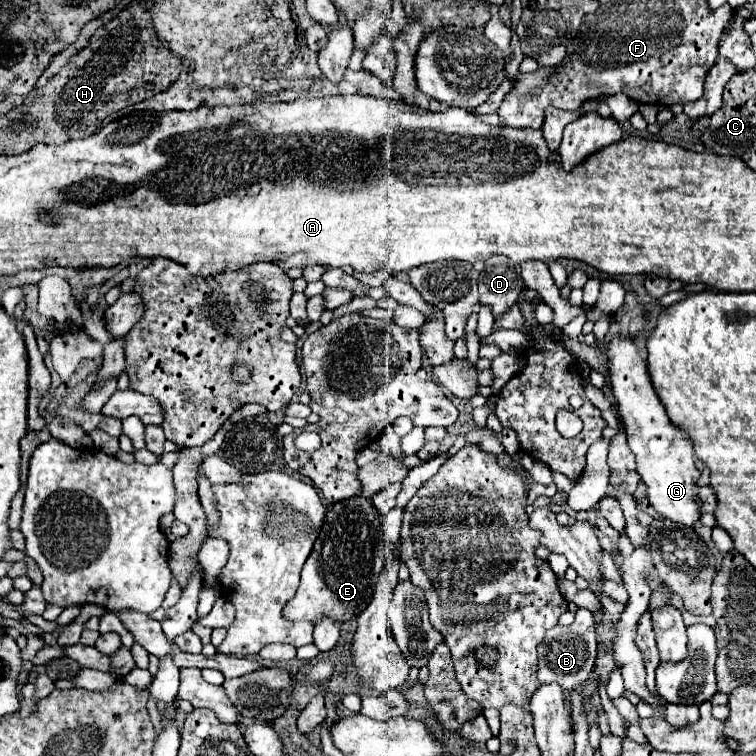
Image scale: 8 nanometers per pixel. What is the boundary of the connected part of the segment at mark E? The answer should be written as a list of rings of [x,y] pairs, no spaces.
[[[357,495],[329,505],[325,523],[303,567],[297,595],[283,609],[285,617],[315,623],[317,619],[329,615],[337,623],[343,623],[359,615],[373,597],[377,575],[385,565],[385,559],[383,519],[371,499]]]

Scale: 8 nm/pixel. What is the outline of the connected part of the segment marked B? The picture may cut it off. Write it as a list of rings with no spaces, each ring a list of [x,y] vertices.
[[[579,607],[575,613],[575,621],[569,627],[559,627],[557,631],[549,631],[549,645],[547,639],[543,639],[537,651],[539,651],[539,671],[537,671],[539,683],[557,683],[565,691],[571,691],[577,685],[585,683],[591,675],[597,657],[593,613],[589,609]]]

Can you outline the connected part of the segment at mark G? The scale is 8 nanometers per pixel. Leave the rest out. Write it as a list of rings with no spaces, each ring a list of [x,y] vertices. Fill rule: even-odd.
[[[613,337],[613,341],[609,343],[609,349],[607,349],[607,355],[609,355],[609,371],[611,371],[611,387],[613,387],[613,395],[617,397],[617,407],[619,407],[619,415],[625,423],[625,431],[629,435],[629,449],[635,453],[635,461],[637,461],[637,473],[641,475],[643,483],[649,487],[649,503],[653,503],[655,511],[665,517],[665,519],[671,519],[673,523],[679,523],[679,525],[687,525],[687,527],[695,527],[701,519],[701,501],[697,499],[697,493],[699,493],[699,477],[701,473],[697,471],[695,467],[695,455],[693,455],[693,447],[687,439],[687,435],[683,431],[679,431],[667,417],[665,413],[665,407],[663,403],[659,401],[655,389],[653,389],[653,383],[651,383],[651,377],[647,373],[647,363],[643,359],[643,355],[639,353],[637,345],[633,343],[633,339],[629,337]]]

